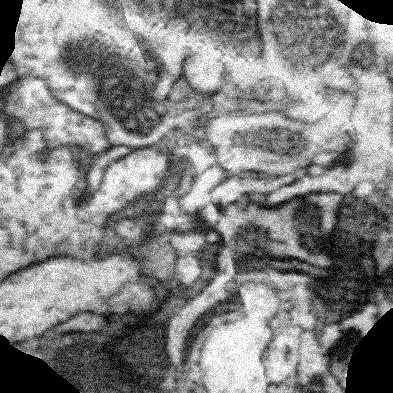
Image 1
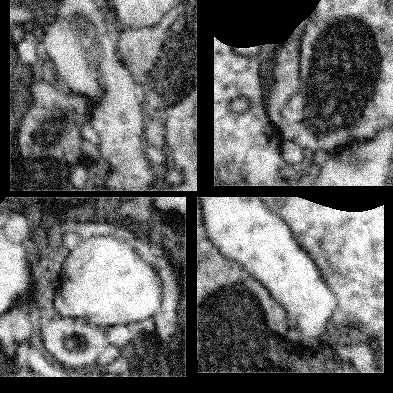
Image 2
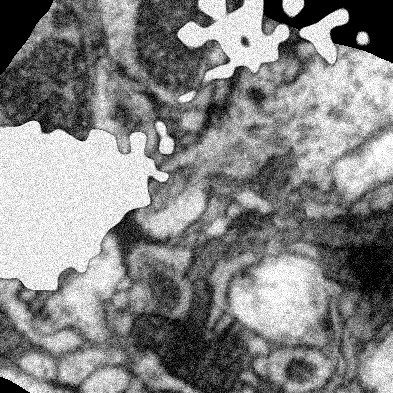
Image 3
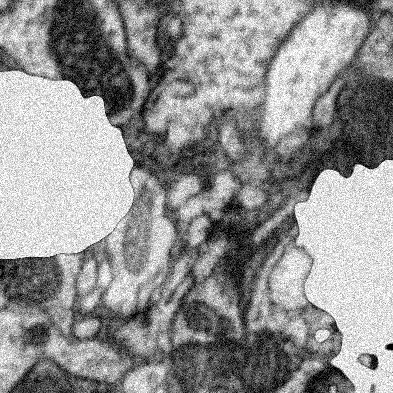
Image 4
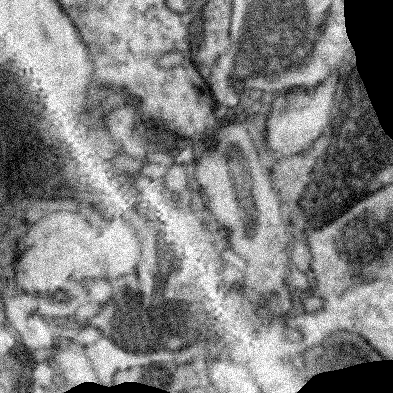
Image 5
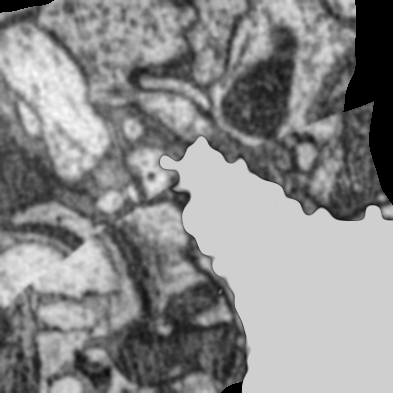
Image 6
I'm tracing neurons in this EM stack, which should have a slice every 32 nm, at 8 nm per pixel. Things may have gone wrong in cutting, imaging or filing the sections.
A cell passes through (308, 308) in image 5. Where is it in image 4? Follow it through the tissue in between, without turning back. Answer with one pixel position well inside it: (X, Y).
(90, 324)

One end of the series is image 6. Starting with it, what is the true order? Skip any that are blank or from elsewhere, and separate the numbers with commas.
6, 1, 4, 5, 2, 3

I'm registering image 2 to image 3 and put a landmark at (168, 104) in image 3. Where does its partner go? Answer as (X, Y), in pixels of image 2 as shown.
(319, 144)

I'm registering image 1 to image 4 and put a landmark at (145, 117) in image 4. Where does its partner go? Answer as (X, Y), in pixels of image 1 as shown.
(158, 151)

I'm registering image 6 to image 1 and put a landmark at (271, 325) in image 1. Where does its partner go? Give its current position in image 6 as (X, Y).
(88, 294)

